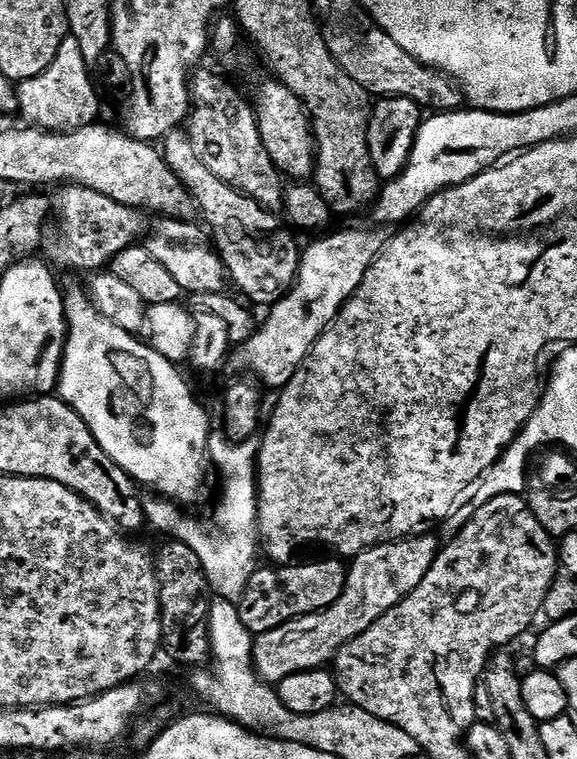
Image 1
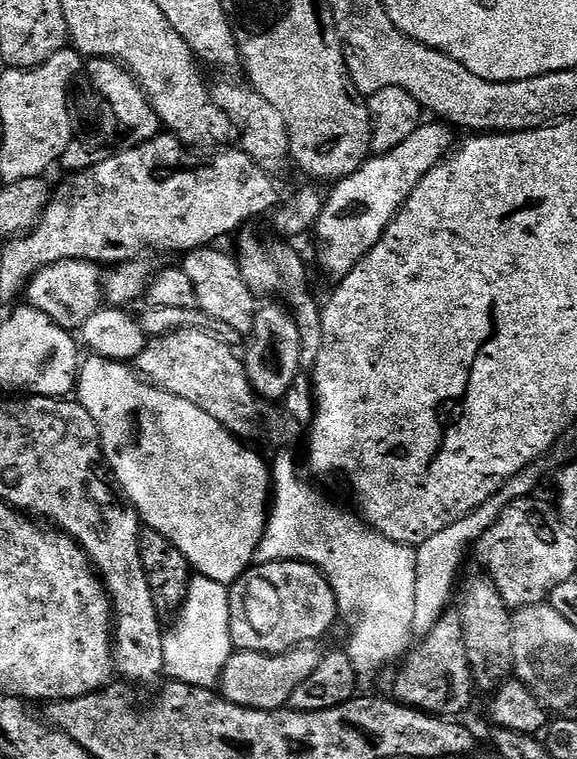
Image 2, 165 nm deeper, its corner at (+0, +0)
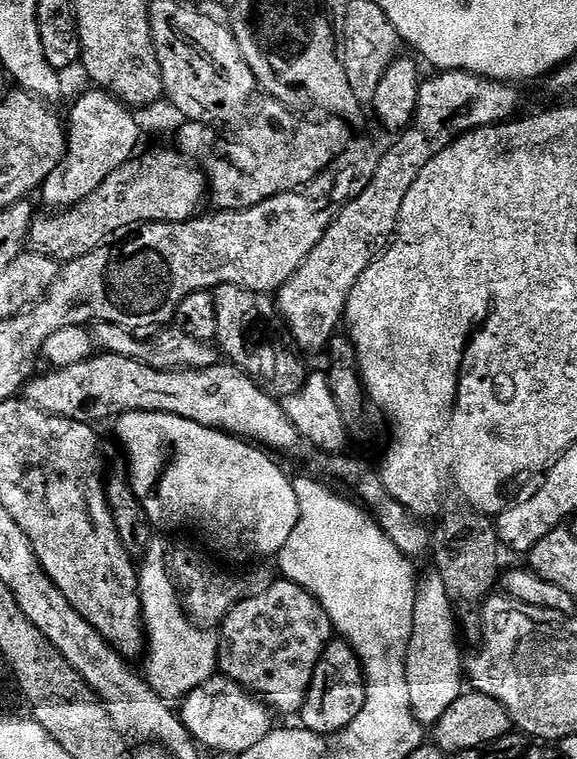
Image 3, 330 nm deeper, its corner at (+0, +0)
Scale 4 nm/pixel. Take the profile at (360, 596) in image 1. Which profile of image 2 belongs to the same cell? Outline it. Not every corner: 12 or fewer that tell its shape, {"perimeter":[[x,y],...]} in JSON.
{"perimeter":[[319,647],[233,651],[219,691],[243,708],[283,709],[314,674]]}

